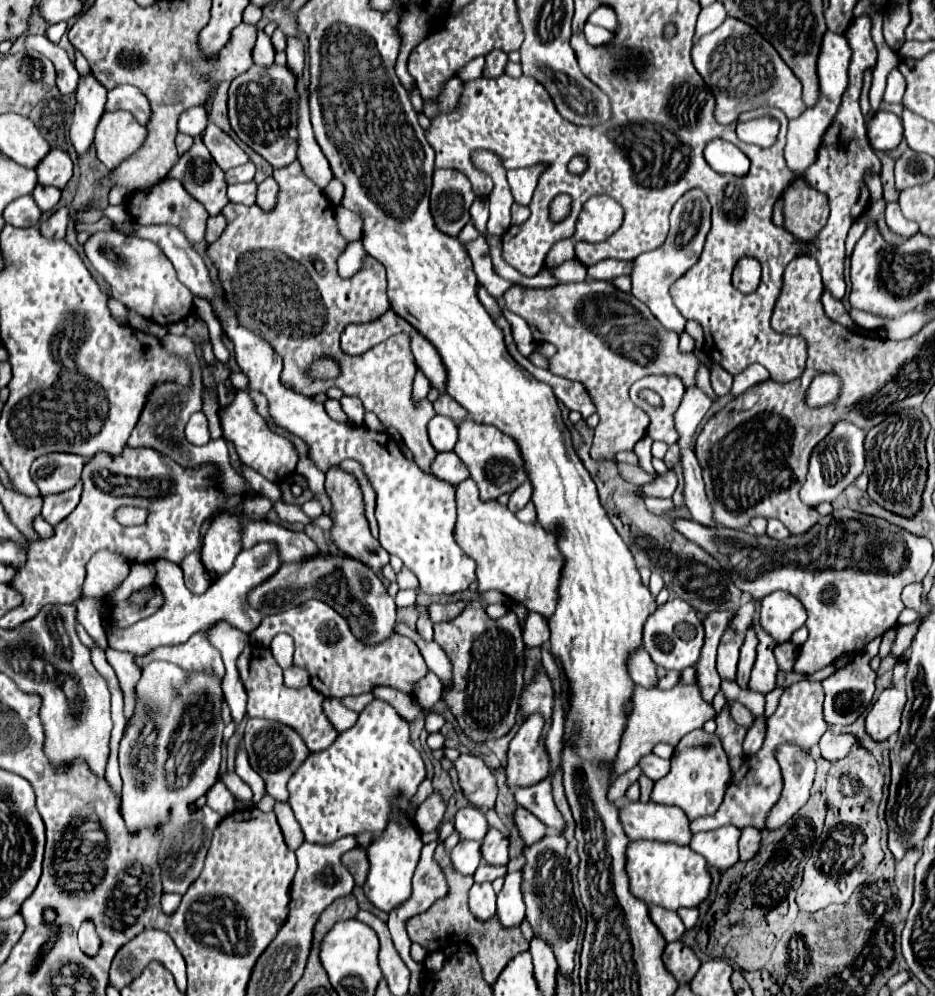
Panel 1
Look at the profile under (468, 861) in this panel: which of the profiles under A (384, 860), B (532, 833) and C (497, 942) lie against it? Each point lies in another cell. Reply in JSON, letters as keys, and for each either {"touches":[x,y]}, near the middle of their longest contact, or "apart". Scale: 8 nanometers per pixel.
{"A":"apart","B":"apart","C":{"touches":[455,866]}}

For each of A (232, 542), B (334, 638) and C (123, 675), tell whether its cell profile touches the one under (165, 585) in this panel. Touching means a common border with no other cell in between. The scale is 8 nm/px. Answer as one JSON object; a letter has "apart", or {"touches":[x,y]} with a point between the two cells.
{"A":{"touches":[228,570]},"B":{"touches":[257,626]},"C":{"touches":[121,650]}}

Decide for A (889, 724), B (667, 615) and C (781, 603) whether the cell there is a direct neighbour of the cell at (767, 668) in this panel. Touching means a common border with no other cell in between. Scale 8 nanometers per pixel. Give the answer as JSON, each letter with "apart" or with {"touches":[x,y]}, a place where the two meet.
{"A":"apart","B":"apart","C":{"touches":[764,629]}}

